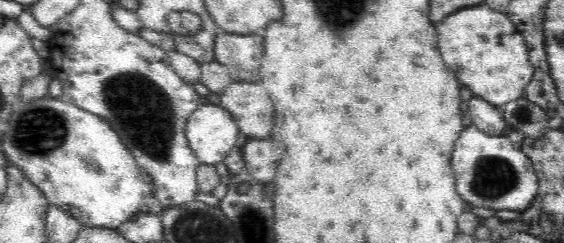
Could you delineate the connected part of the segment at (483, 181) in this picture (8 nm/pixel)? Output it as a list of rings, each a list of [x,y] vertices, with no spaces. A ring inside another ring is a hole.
[[[472,125],[465,127],[455,140],[451,162],[457,192],[473,207],[520,212],[529,208],[538,195],[539,177],[533,163],[506,136],[491,135]]]

